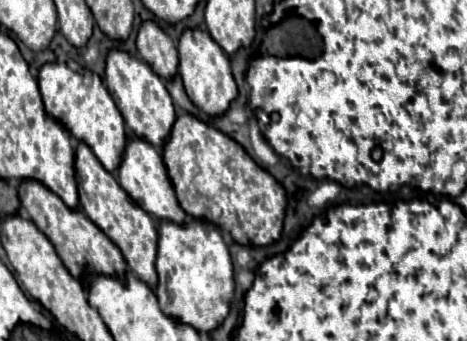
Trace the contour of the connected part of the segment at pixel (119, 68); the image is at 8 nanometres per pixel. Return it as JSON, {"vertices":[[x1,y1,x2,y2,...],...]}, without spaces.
{"vertices":[[110,50,106,56,106,88,118,110,122,112,126,126,138,136,148,140,154,146,164,144,170,134,170,128,176,120,172,98,164,86,164,80,154,74,154,70,140,58,124,52,124,50]]}

